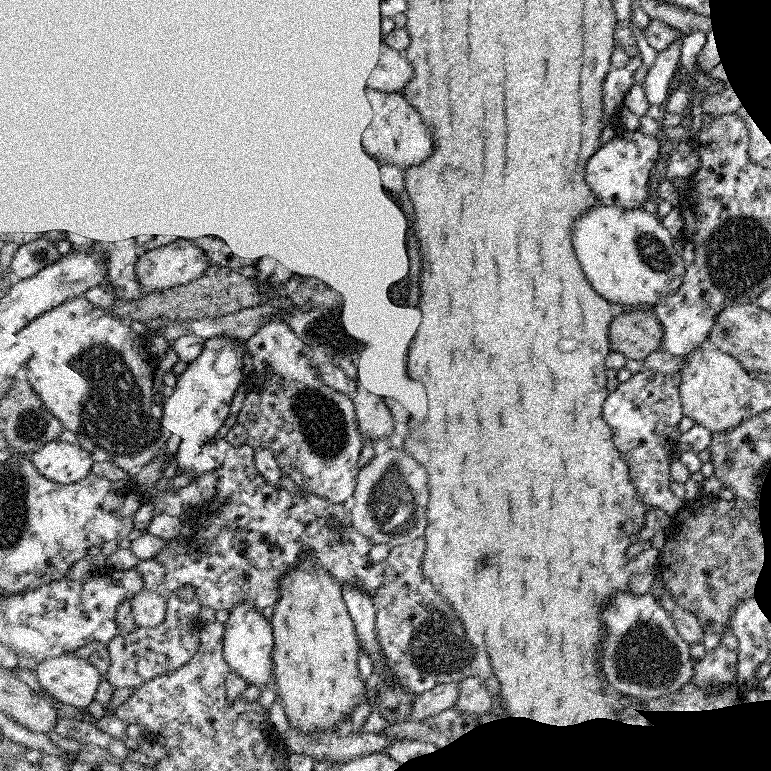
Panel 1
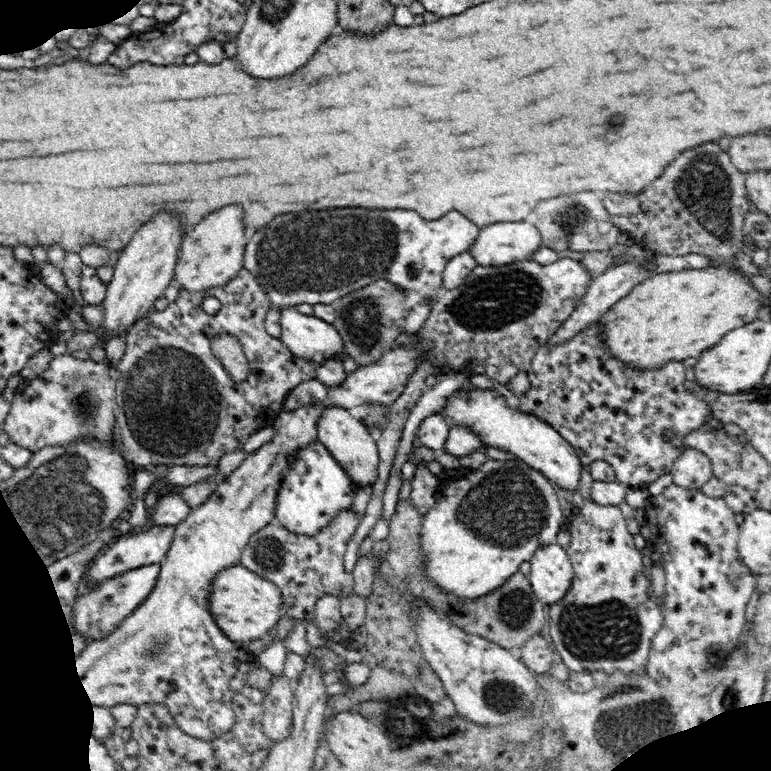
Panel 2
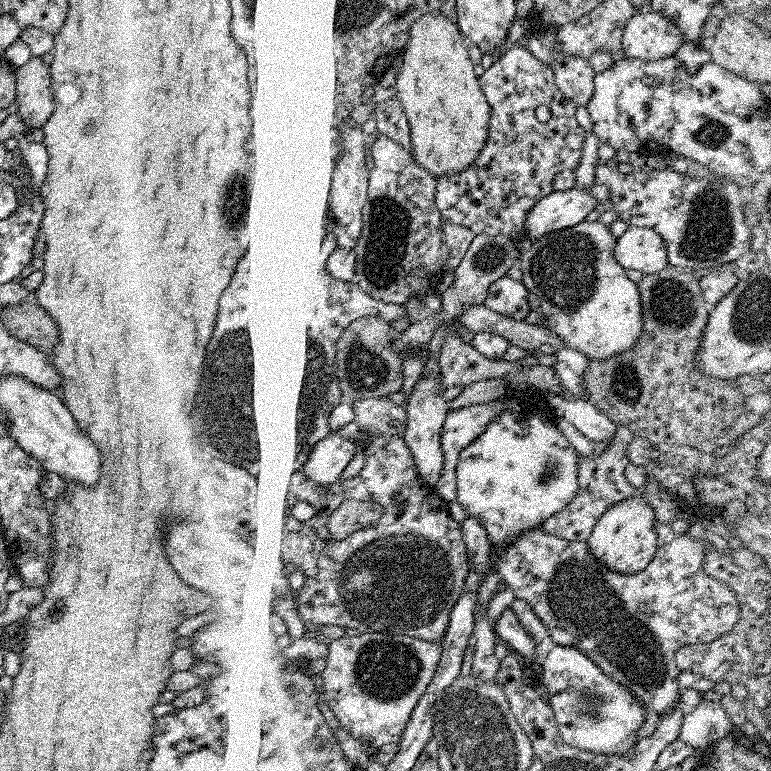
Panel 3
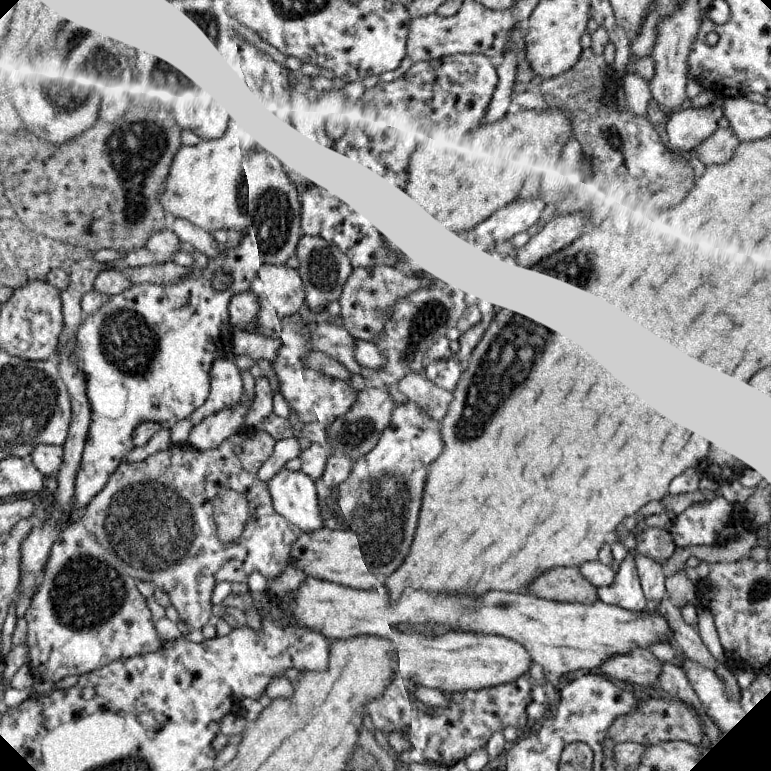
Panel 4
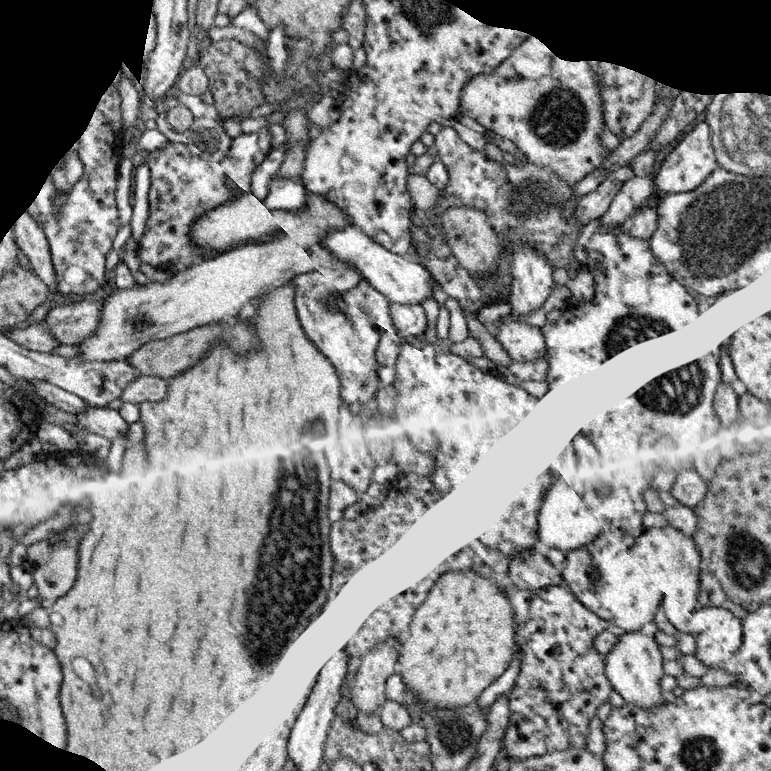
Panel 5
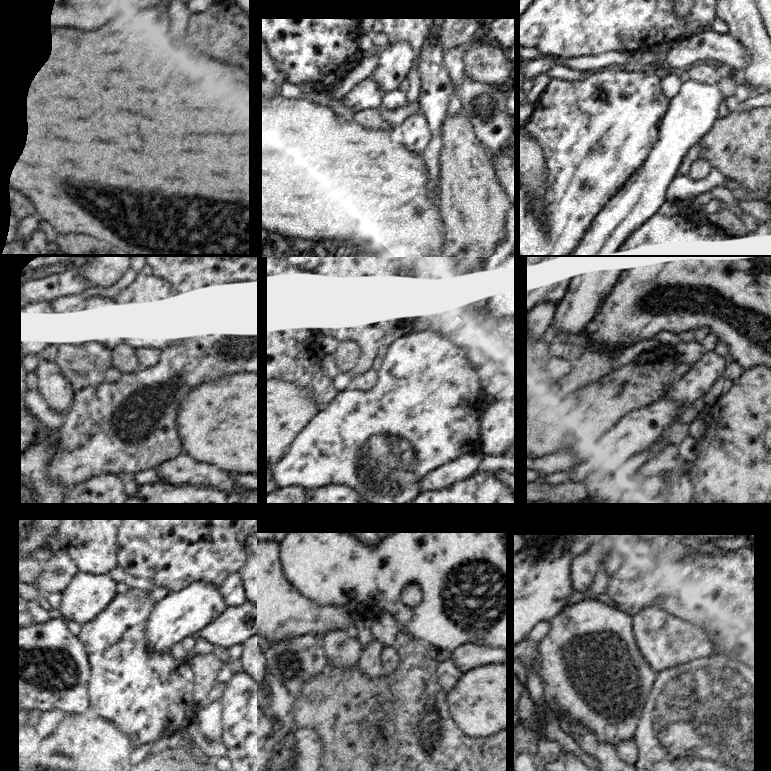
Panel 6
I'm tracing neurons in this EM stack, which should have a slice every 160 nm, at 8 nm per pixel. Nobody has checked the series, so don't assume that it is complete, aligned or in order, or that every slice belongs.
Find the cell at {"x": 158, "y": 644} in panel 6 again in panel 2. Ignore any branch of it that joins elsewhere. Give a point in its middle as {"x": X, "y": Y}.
{"x": 486, "y": 413}

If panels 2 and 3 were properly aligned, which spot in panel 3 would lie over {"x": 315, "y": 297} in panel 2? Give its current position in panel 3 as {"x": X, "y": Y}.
{"x": 335, "y": 421}

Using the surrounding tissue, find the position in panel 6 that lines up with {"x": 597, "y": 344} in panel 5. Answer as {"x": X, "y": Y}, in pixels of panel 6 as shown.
{"x": 481, "y": 549}

